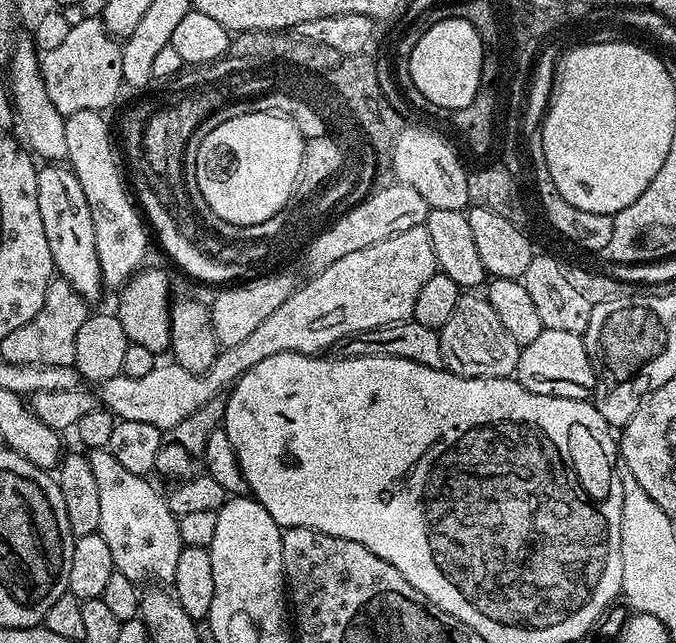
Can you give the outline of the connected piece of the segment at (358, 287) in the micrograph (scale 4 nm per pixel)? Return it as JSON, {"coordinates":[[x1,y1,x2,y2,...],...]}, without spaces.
{"coordinates":[[423,224,414,226,414,230,402,230,402,234,374,242,366,250,354,250,354,254,346,254,346,258,338,258,338,262,321,272,309,275,309,280,301,288,299,285,247,338,229,348,221,347,214,366,202,374,190,374,190,370,182,370,175,362,160,362,140,378,121,374,101,383,99,400,117,420,150,422,150,426,161,430,173,428,190,418,194,410,206,406,210,398,221,395,243,372,258,366,262,358,283,352,316,354,331,349,331,344,347,336,356,338,362,332,412,319,422,286,437,271,434,246]]}

